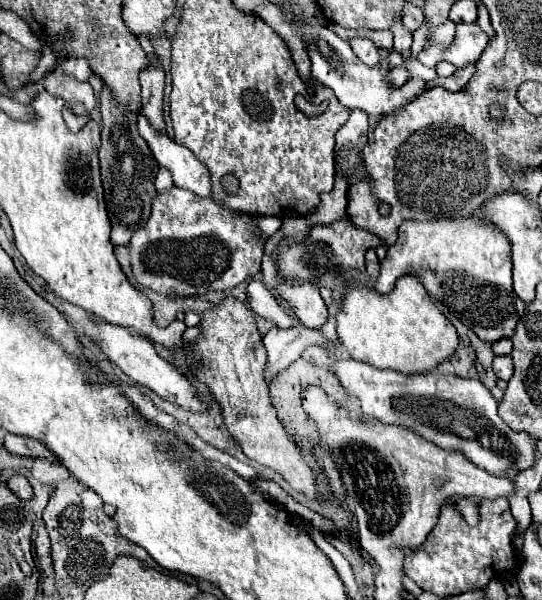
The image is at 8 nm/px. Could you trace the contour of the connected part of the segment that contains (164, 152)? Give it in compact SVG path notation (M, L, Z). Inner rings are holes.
M143 114L139 116L137 126L159 166L171 172L173 184L183 190L191 190L201 198L211 198L209 170L185 146L179 146L165 132L153 130L153 126L149 126L149 120Z

